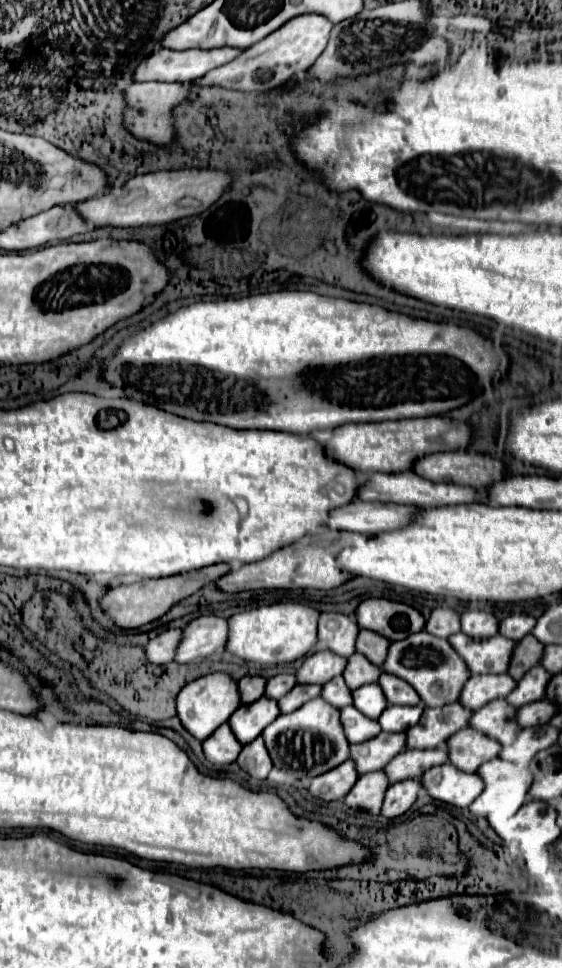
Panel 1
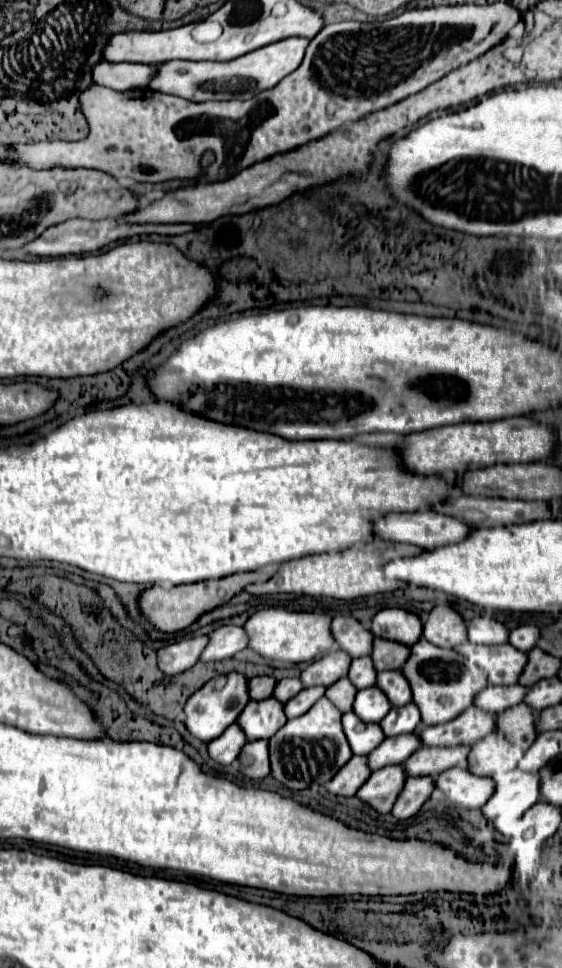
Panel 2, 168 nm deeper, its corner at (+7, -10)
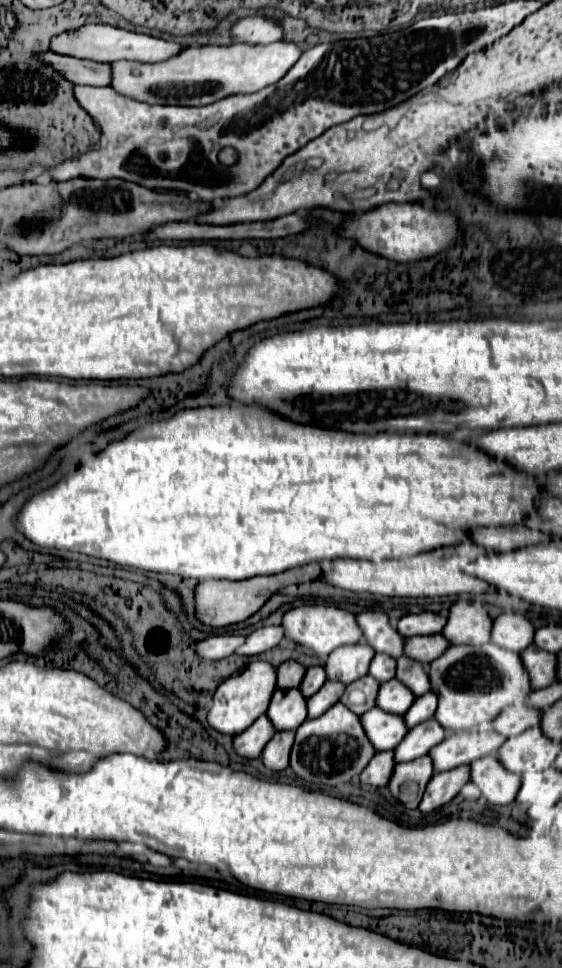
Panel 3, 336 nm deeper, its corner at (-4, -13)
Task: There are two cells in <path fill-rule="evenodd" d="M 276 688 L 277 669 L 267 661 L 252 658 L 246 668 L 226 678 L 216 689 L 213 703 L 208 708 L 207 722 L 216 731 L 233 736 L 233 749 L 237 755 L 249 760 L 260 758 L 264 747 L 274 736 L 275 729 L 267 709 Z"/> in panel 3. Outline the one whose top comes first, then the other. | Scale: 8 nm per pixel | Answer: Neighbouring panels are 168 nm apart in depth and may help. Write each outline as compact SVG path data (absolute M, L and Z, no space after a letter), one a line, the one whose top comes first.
M252 658L249 665L226 678L216 689L213 703L208 708L209 725L222 734L239 735L258 717L267 714L274 690L277 688L277 669L267 661Z
M268 714L258 717L248 729L233 736L233 749L237 755L250 759L260 758L264 747L274 736L275 729Z

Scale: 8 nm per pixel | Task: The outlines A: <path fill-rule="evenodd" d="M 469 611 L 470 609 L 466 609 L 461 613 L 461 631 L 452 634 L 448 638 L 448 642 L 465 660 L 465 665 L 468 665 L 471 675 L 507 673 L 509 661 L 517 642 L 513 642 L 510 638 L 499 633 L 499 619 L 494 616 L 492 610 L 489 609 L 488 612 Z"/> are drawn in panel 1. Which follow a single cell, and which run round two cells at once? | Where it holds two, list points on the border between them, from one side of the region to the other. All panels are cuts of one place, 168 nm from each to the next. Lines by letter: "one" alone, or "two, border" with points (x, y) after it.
A: two, border (461, 630), (473, 638), (489, 637), (499, 633)

